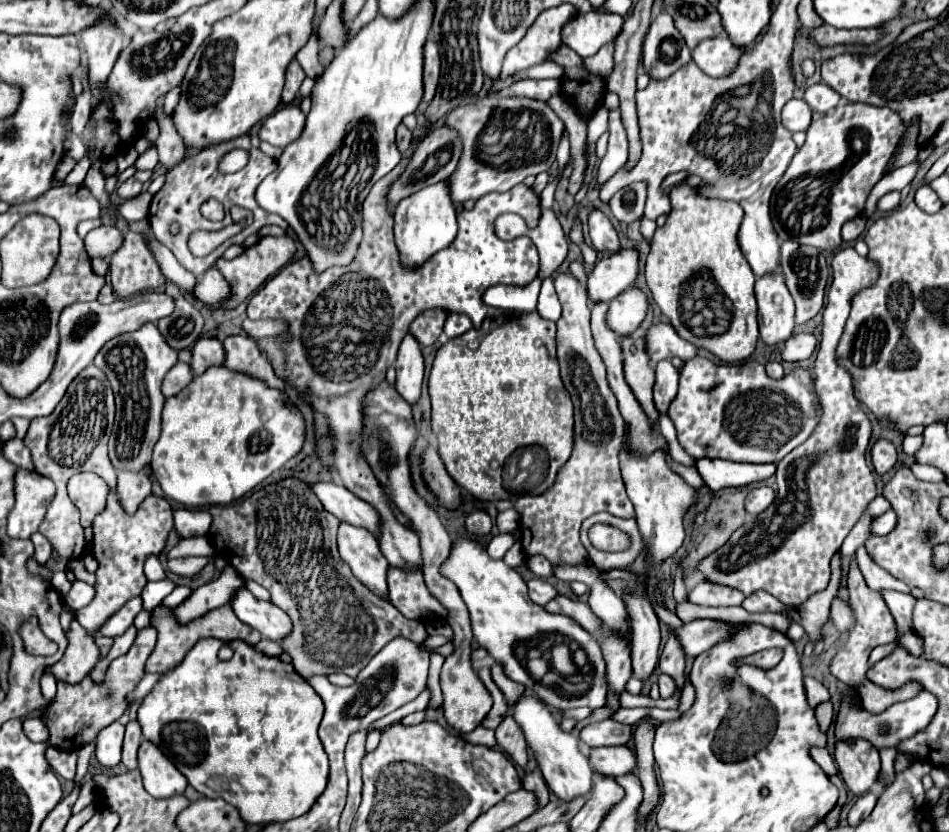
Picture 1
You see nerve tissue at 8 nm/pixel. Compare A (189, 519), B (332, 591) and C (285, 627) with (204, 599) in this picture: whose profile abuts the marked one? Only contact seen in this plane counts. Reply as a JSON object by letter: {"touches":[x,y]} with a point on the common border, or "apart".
{"A":"apart","B":{"touches":[237,571]},"C":{"touches":[232,593]}}

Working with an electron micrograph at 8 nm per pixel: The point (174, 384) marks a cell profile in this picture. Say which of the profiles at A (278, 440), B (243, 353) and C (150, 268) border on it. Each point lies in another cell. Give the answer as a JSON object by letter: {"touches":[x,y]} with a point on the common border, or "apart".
{"A":{"touches":[182,388]},"B":"apart","C":"apart"}

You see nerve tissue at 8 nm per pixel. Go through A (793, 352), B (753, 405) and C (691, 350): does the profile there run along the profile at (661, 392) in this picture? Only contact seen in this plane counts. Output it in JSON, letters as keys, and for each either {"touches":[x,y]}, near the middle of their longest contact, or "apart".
{"A":"apart","B":{"touches":[676,392]},"C":{"touches":[661,360]}}

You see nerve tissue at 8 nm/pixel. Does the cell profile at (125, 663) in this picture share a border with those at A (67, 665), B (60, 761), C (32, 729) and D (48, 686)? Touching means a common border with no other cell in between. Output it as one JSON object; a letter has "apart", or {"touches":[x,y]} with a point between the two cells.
{"A":{"touches":[72,682]},"B":{"touches":[61,748]},"C":{"touches":[44,726]},"D":{"touches":[56,692]}}

